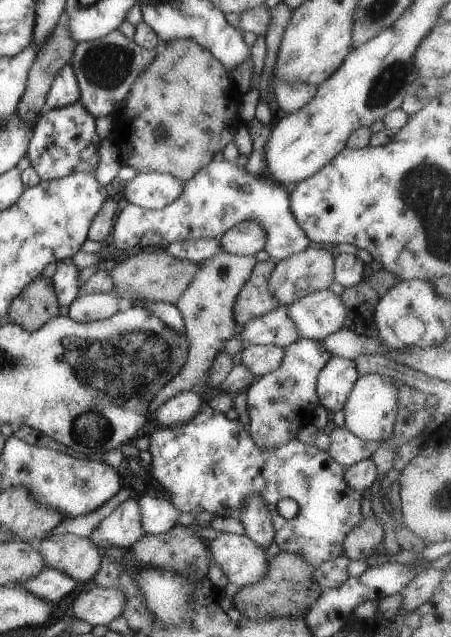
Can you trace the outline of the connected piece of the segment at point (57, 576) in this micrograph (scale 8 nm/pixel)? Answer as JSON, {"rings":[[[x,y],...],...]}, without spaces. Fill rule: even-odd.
{"rings":[[[44,568],[30,580],[21,584],[26,592],[32,592],[33,596],[40,596],[52,605],[62,601],[70,592],[78,586],[78,582],[70,578],[68,574],[54,568]]]}

